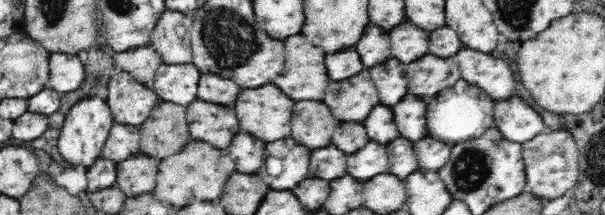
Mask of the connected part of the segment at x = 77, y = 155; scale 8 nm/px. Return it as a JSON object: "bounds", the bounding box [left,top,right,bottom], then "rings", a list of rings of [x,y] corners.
{"bounds":[57,95,115,166],"rings":[[[98,95],[79,100],[65,116],[65,121],[60,130],[57,147],[66,162],[74,166],[90,166],[98,157],[101,156],[102,147],[108,139],[110,129],[115,123],[112,111],[106,102]]]}

